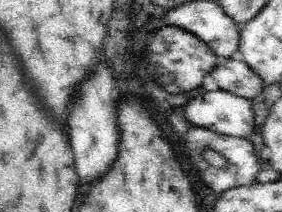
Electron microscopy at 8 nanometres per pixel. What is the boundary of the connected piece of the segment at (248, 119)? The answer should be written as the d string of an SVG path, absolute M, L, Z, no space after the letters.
M224 90L205 92L191 99L186 105L186 117L196 128L244 139L256 127L252 100Z

